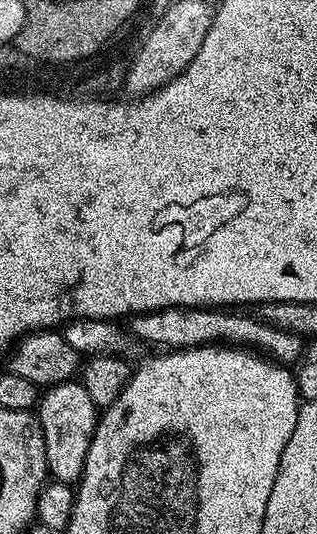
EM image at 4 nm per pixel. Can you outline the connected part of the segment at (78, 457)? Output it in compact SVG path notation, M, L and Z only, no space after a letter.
M71 380L45 387L36 402L36 417L44 436L44 452L49 477L55 482L77 483L84 472L88 448L98 426L99 407L92 404L81 381Z

